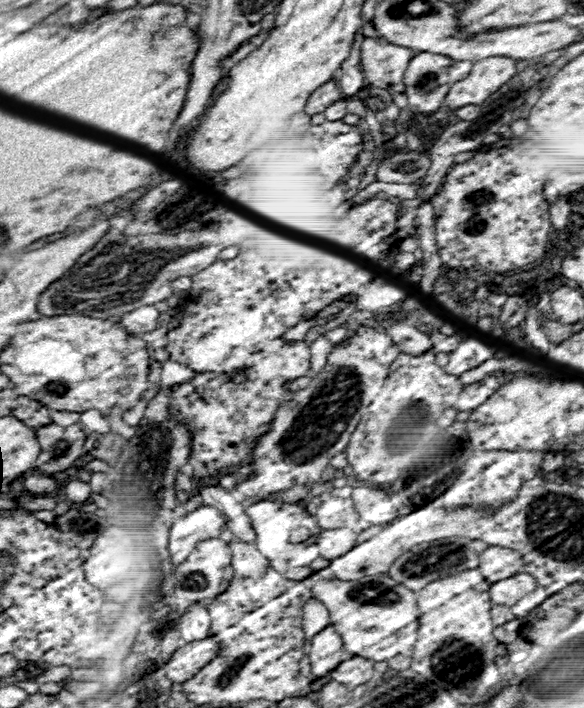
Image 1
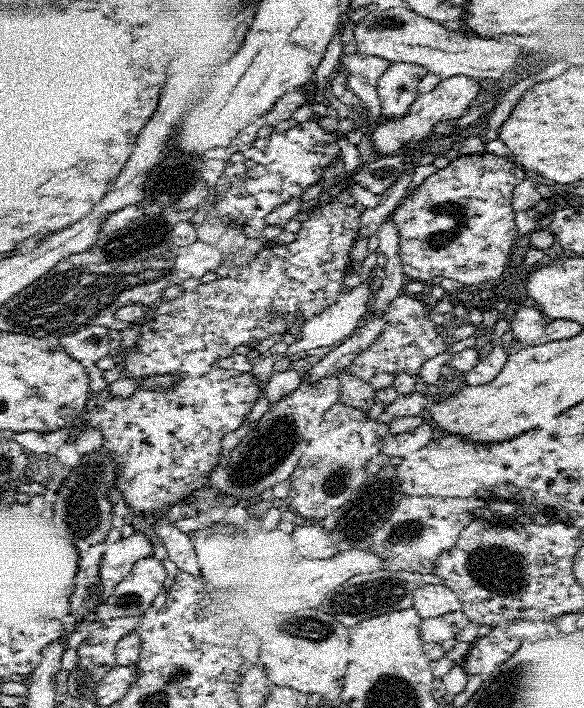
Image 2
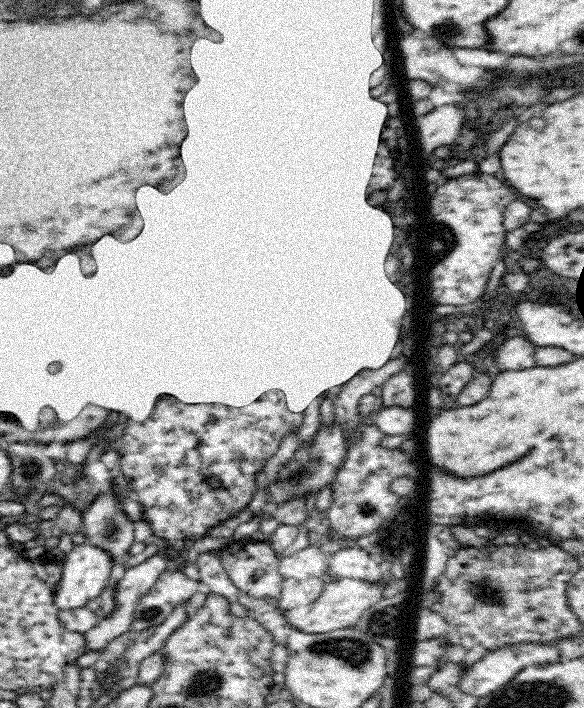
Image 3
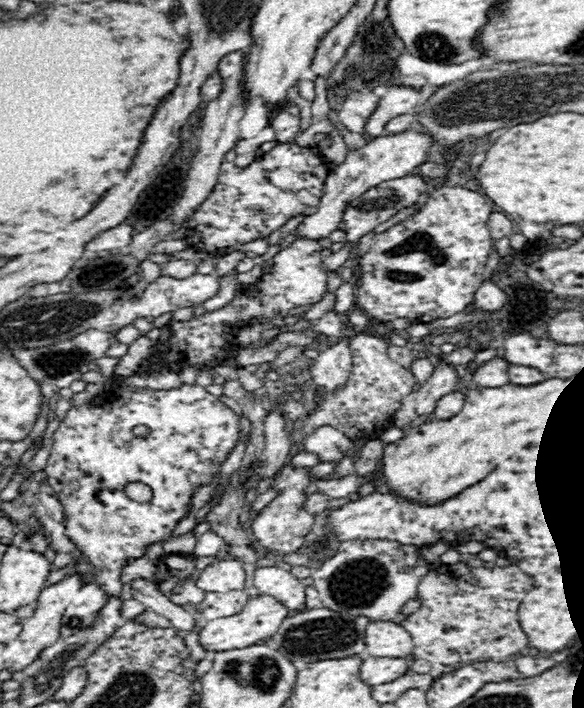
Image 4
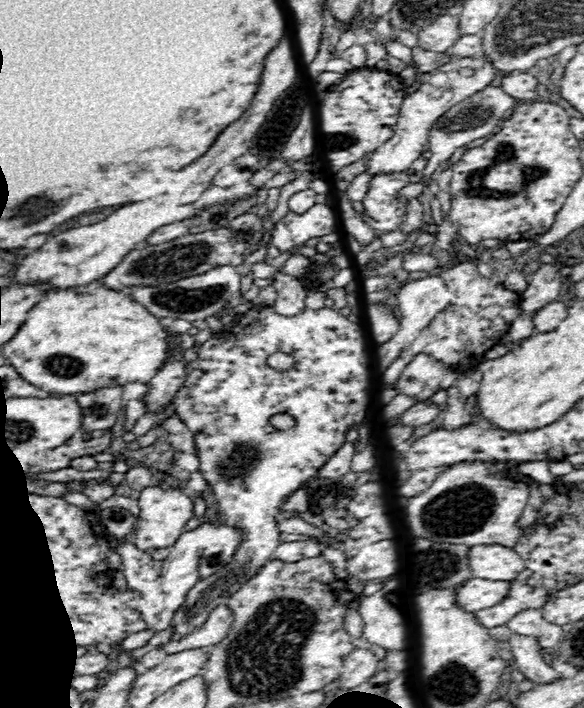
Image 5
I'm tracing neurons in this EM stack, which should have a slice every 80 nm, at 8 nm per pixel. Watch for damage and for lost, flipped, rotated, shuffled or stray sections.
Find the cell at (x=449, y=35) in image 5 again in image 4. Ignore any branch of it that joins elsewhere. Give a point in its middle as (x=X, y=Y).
(x=357, y=106)

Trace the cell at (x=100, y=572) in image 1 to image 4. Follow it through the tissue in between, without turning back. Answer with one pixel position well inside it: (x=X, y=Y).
(x=21, y=575)

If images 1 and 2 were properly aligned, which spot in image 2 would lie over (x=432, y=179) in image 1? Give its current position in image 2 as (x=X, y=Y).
(x=398, y=187)

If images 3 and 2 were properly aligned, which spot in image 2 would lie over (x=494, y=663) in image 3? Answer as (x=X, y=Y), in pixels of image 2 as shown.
(x=500, y=641)

